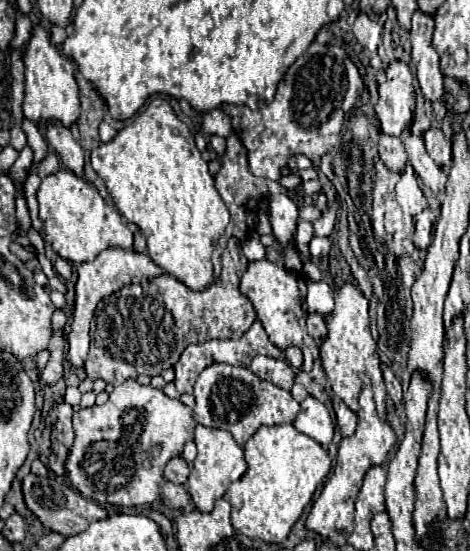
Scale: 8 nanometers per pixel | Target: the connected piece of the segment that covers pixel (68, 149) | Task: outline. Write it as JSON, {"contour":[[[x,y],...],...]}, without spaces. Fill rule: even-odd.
{"contour":[[[55,118],[45,122],[45,138],[49,146],[57,152],[57,156],[63,160],[63,164],[73,170],[77,176],[83,176],[83,150],[79,142],[73,138],[71,130],[63,124],[59,124]]]}

